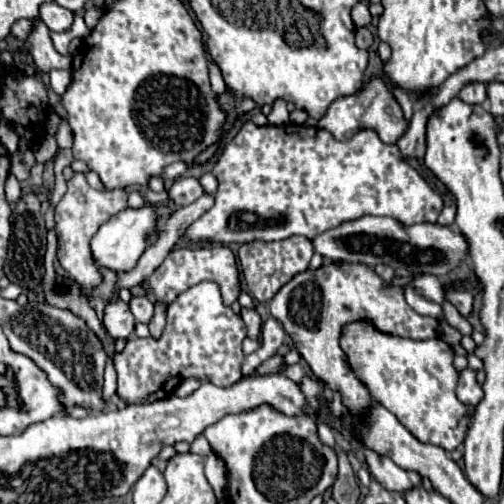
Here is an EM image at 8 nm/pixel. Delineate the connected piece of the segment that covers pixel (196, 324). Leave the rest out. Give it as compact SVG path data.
M204 281L176 297L174 303L168 305L168 323L160 337L160 341L148 337L148 339L130 339L126 343L126 349L122 353L116 353L114 363L118 371L118 395L126 399L128 403L152 403L158 399L166 399L174 393L180 381L186 377L200 377L204 381L210 381L218 387L230 387L236 381L242 379L240 365L244 361L242 353L242 339L246 337L244 321L222 303L220 287L216 283Z

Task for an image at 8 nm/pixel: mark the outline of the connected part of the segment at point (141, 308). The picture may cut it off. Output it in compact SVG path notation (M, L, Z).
M132 297L130 311L132 311L132 315L136 317L138 323L146 323L148 325L152 315L154 315L154 305L146 297Z

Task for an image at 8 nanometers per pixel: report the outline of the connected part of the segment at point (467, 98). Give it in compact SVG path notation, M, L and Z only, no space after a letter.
M468 83L460 91L458 99L462 99L464 103L484 103L484 99L486 99L486 85L484 83Z

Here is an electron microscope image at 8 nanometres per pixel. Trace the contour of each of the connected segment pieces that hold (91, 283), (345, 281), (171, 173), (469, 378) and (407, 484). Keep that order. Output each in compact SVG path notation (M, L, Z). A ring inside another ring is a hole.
M76 173L70 181L68 181L68 189L66 195L62 197L60 205L56 205L56 235L58 235L58 261L64 267L64 271L82 287L82 291L86 291L86 295L100 285L102 281L102 273L100 267L94 263L94 255L90 251L90 239L96 235L98 227L102 223L106 223L112 215L124 211L126 205L126 193L122 189L118 191L96 191L86 183L86 177L82 173Z
M330 263L314 271L302 271L274 295L268 307L272 317L280 321L284 331L290 335L294 347L308 363L312 375L342 395L342 403L350 413L354 429L364 425L374 401L368 387L354 375L346 353L340 347L342 327L358 319L370 319L370 323L374 323L374 327L378 327L382 333L424 341L438 337L440 325L440 319L418 315L404 301L404 287L386 285L376 275L374 267L364 263Z
M180 161L180 163L170 163L170 165L166 165L164 171L162 171L162 179L170 179L170 181L174 181L174 179L182 177L186 171L188 171L186 163L182 163L182 161Z
M464 369L464 371L460 373L458 387L456 387L456 395L458 395L458 399L460 399L464 405L472 405L472 407L476 407L476 405L482 401L482 389L480 389L480 385L476 383L476 371Z
M362 447L362 455L364 461L368 465L368 471L376 477L376 481L390 491L408 491L416 485L420 485L420 475L416 471L406 471L402 467L398 467L390 457L378 455L376 451Z

